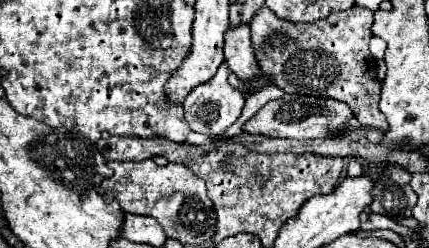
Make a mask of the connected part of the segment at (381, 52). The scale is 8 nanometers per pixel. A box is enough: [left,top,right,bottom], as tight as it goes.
[369,36,387,60]

